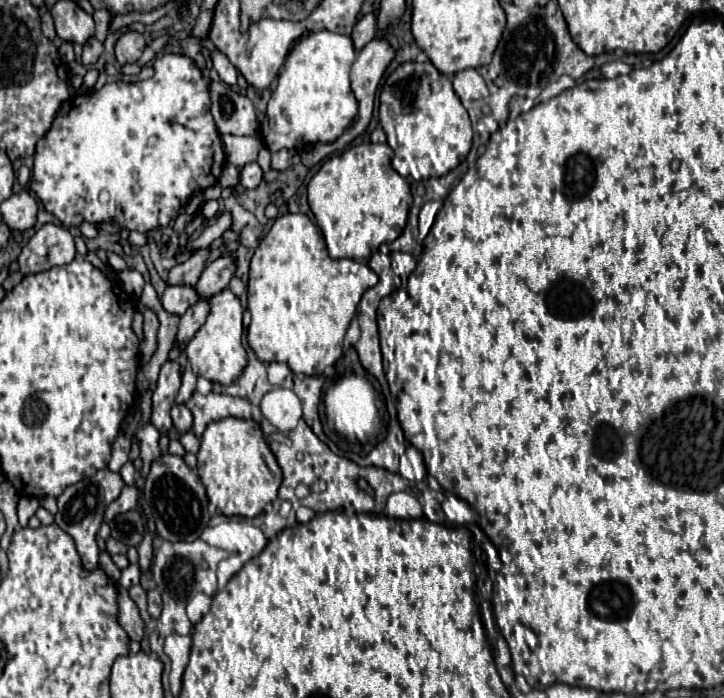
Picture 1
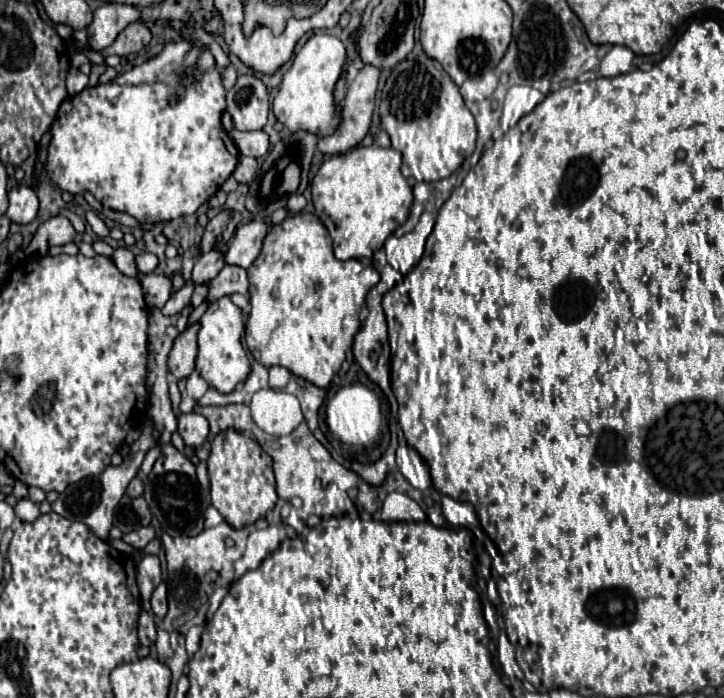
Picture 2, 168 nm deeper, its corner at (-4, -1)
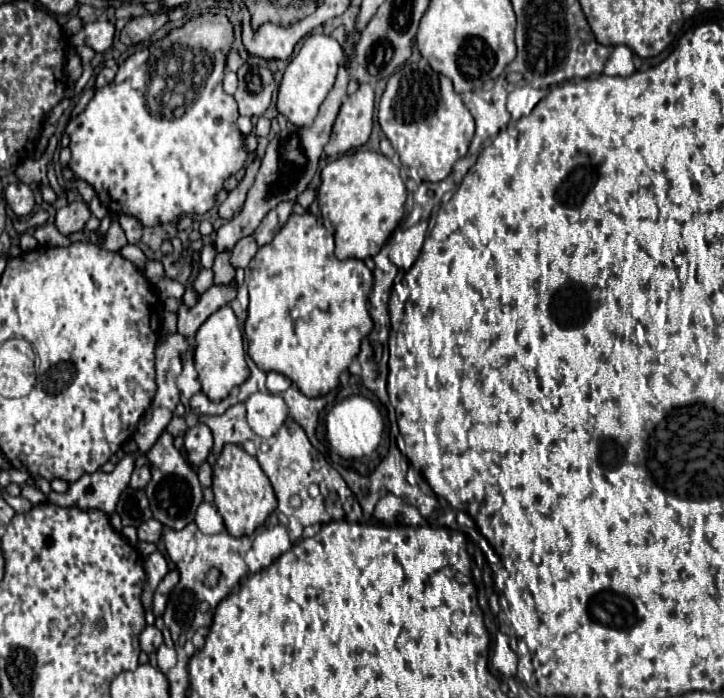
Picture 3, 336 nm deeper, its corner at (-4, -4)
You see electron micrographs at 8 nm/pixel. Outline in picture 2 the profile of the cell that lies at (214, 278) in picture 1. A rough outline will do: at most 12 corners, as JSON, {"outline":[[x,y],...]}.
{"outline":[[263,220],[241,226],[225,264],[249,268],[267,234]]}

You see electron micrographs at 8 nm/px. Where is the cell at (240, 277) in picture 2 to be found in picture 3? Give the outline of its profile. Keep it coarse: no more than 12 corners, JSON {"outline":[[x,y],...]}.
{"outline":[[253,235],[239,239],[231,255],[233,267],[247,267],[257,247]]}

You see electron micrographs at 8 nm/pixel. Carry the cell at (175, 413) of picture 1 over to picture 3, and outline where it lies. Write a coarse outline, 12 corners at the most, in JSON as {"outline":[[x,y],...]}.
{"outline":[[199,423],[185,433],[185,451],[191,465],[205,463],[213,435]]}

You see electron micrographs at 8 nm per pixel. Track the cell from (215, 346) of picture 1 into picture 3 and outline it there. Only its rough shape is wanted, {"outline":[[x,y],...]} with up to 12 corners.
{"outline":[[229,305],[199,327],[193,359],[215,403],[249,377]]}

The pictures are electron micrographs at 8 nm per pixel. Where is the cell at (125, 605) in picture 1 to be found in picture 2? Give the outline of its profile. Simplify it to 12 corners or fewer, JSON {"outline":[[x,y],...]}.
{"outline":[[143,610],[139,614],[139,644],[151,646],[157,628]]}

